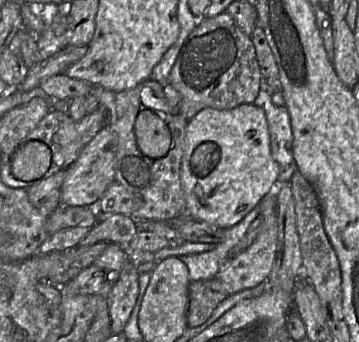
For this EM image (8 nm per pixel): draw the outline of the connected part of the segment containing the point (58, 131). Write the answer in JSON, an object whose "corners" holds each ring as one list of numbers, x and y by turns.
{"corners":[[99,106,94,112,87,114,80,121,74,121,68,113,51,111,38,123,22,141,42,141,51,150,51,166,45,172,45,177,49,177,61,170,67,170,79,157,84,147,106,126,108,119,107,111,103,106]]}

